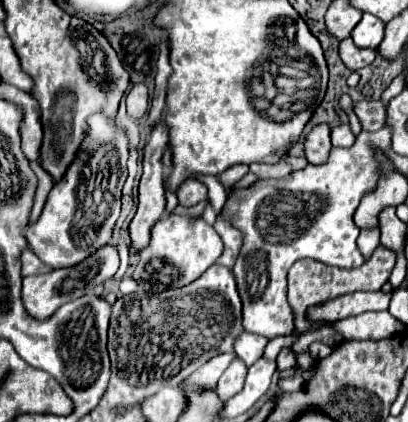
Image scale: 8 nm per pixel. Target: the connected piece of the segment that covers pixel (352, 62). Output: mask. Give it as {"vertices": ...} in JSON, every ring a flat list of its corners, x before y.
{"vertices":[[351,38,341,40,341,46,339,46,339,56,349,70,359,70,363,66,369,66,375,60,375,54,377,54,377,50,357,48]]}

